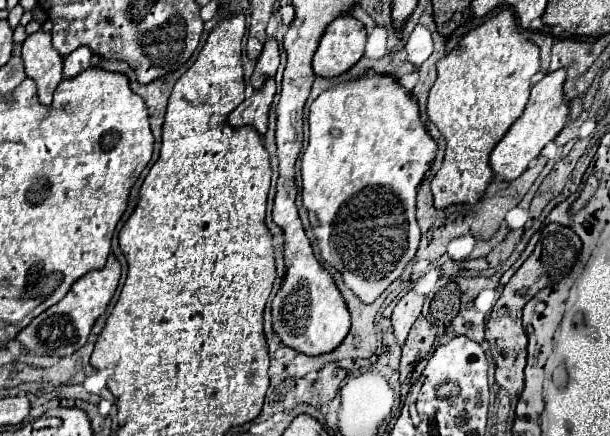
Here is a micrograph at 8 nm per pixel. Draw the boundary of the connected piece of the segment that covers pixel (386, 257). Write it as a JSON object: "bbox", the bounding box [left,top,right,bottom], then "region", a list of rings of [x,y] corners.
{"bbox":[301,74,439,302],"region":[[[379,74],[363,76],[319,94],[309,108],[309,126],[309,146],[301,166],[303,206],[309,212],[321,258],[341,272],[343,282],[361,302],[373,302],[401,276],[419,248],[415,198],[439,146],[419,118],[417,100],[395,78]]]}

